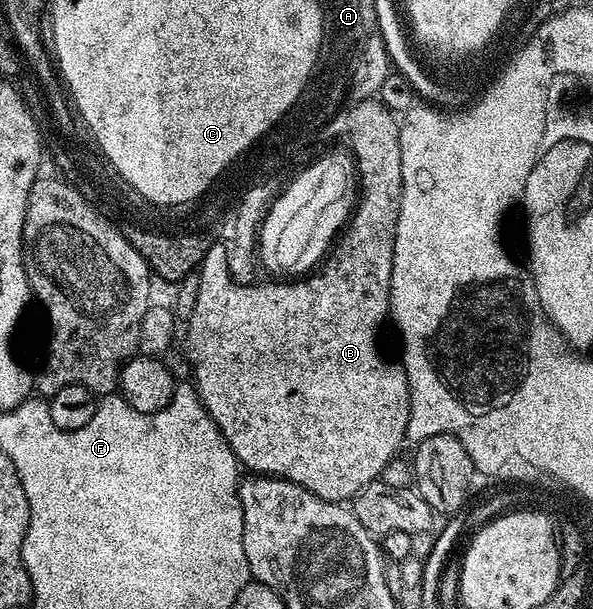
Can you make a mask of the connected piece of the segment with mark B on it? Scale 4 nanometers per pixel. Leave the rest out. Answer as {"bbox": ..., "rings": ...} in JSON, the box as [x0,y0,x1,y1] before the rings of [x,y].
{"bbox":[185,97,410,504],"rings":[[[377,97],[360,100],[352,107],[354,108],[351,109],[350,116],[346,119],[346,131],[350,134],[351,149],[349,150],[356,164],[356,179],[360,184],[360,190],[356,195],[356,206],[329,258],[321,264],[320,269],[297,281],[239,283],[229,271],[227,244],[216,241],[202,258],[202,265],[196,272],[200,277],[200,293],[196,293],[196,305],[192,309],[192,317],[185,324],[186,339],[190,342],[188,359],[192,364],[192,375],[194,371],[192,379],[197,386],[198,397],[204,409],[212,417],[212,421],[222,431],[226,444],[234,450],[234,458],[239,464],[247,472],[255,475],[270,475],[273,479],[287,479],[308,489],[316,497],[326,499],[330,503],[340,504],[353,500],[354,496],[359,495],[369,483],[375,482],[383,469],[390,465],[401,452],[398,450],[401,449],[402,443],[407,442],[406,430],[410,416],[410,386],[406,380],[406,371],[395,356],[393,359],[392,356],[386,355],[385,349],[382,348],[382,339],[378,336],[382,331],[382,322],[387,322],[390,313],[394,242],[402,200],[402,166],[400,165],[400,133],[398,132],[400,119],[399,116],[393,115]]]}

